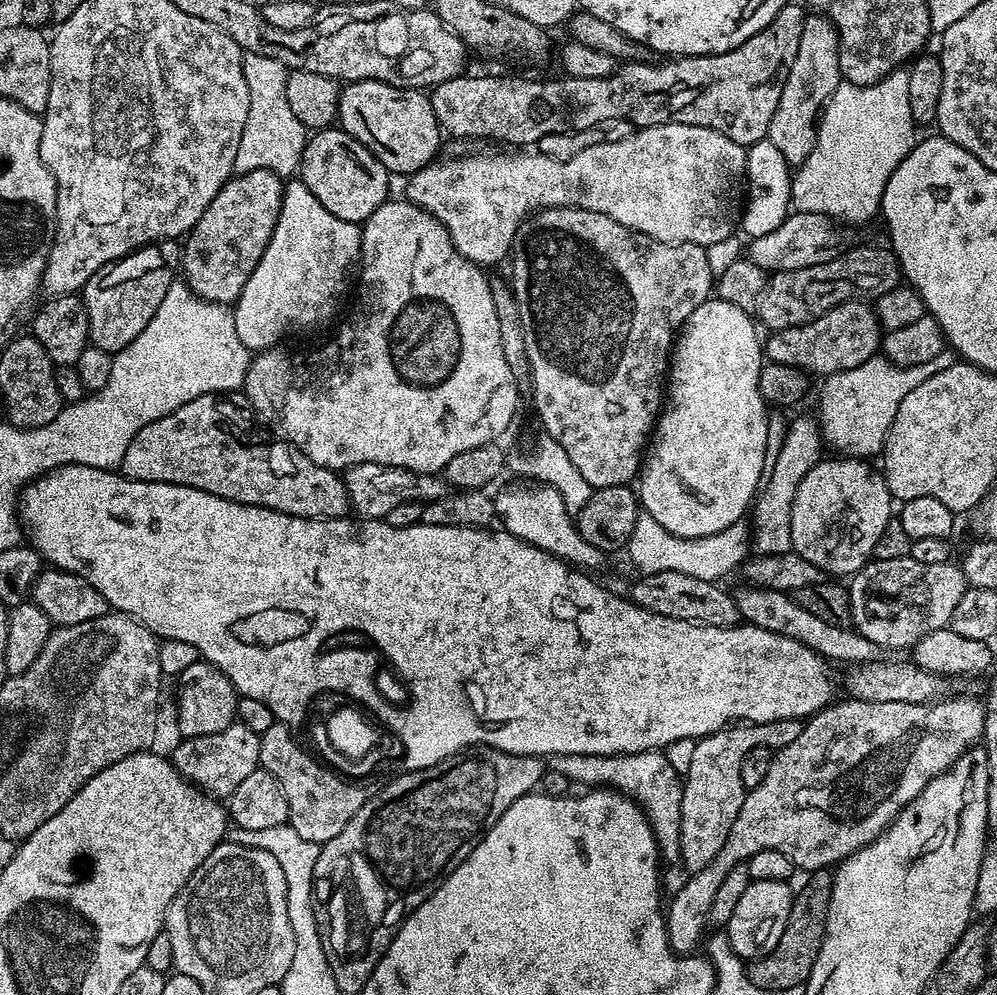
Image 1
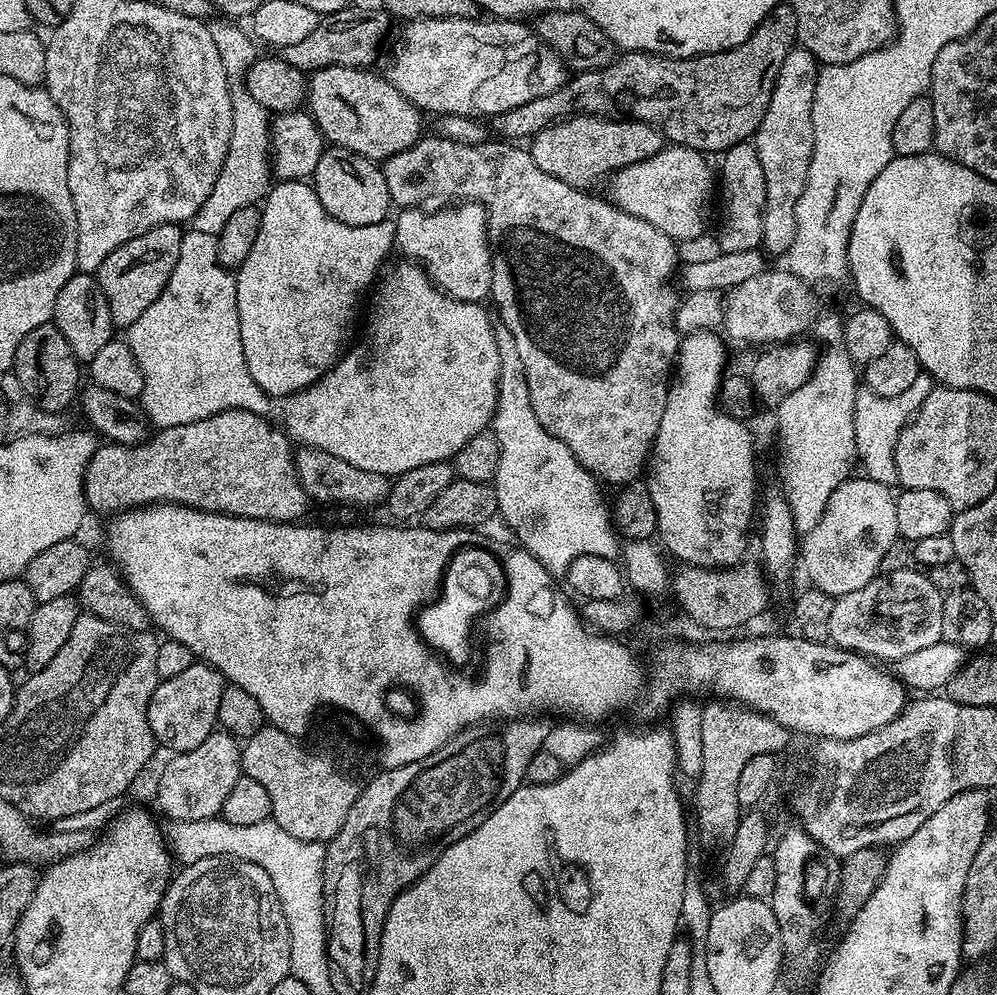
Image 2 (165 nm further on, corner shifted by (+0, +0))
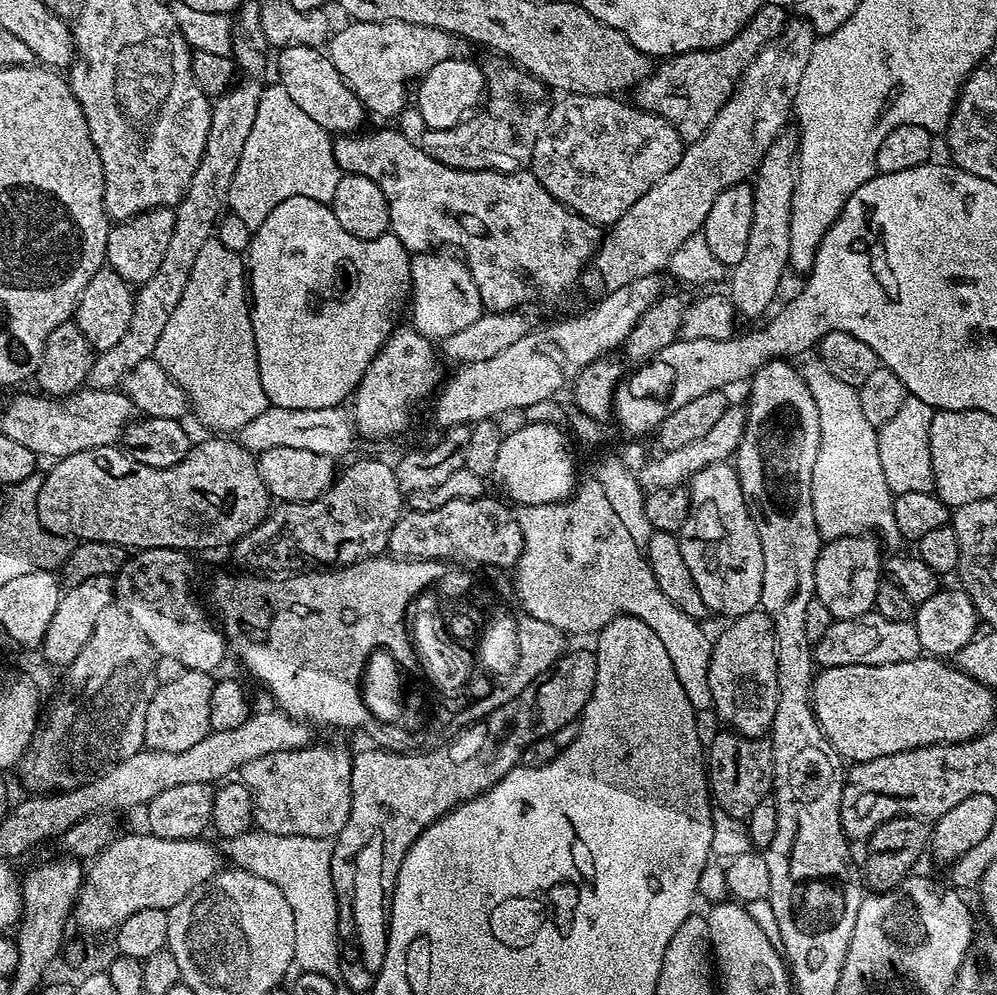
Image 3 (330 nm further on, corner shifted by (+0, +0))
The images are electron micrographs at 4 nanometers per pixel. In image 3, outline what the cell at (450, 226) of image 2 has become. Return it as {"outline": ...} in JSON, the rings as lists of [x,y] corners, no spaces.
{"outline":[[[429,250],[415,253],[412,256],[410,274],[412,275],[410,312],[412,308],[413,320],[411,323],[416,331],[433,342],[443,342],[450,334],[466,330],[466,326],[470,326],[470,322],[477,320],[485,311],[478,294],[478,286],[474,286],[470,270],[463,259],[451,251]]]}

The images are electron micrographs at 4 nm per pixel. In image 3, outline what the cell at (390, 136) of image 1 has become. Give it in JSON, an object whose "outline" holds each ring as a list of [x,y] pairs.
{"outline":[[[290,46],[279,49],[277,56],[280,57],[277,60],[275,57],[274,68],[276,64],[276,72],[280,75],[277,76],[278,82],[286,90],[286,94],[290,94],[290,99],[308,117],[314,118],[314,122],[318,122],[318,126],[322,126],[330,134],[355,134],[365,127],[366,109],[364,103],[356,97],[354,90],[350,90],[350,86],[338,74],[338,70],[334,70],[334,62],[321,49],[310,46]]]}

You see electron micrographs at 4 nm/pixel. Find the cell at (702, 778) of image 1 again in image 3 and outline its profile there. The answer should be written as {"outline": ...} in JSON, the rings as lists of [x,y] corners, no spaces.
{"outline":[[[763,610],[747,612],[735,617],[732,624],[720,637],[715,637],[710,654],[710,694],[712,708],[725,720],[729,729],[742,736],[763,737],[774,722],[774,710],[778,706],[778,662],[776,661],[776,643],[770,618]]]}

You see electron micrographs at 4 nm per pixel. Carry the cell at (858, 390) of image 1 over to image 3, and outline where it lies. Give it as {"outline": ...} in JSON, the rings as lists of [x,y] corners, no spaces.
{"outline":[[[913,396],[902,402],[902,410],[890,418],[876,433],[878,459],[882,461],[882,474],[886,474],[886,486],[896,496],[911,492],[933,491],[932,467],[930,466],[930,422],[934,409]]]}

